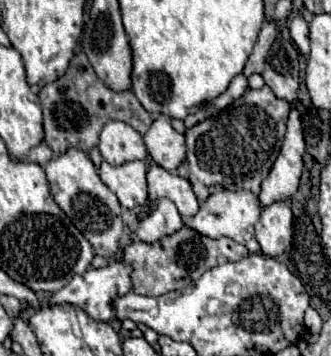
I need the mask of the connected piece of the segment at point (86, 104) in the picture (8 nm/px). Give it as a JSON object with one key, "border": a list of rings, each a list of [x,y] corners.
{"border":[[[78,52],[72,58],[68,72],[60,80],[46,84],[40,90],[38,100],[44,110],[44,142],[50,146],[54,156],[64,154],[68,148],[78,148],[88,154],[98,144],[98,134],[108,120],[126,122],[140,134],[144,134],[152,124],[150,114],[132,92],[112,92],[98,80],[84,52]]]}

